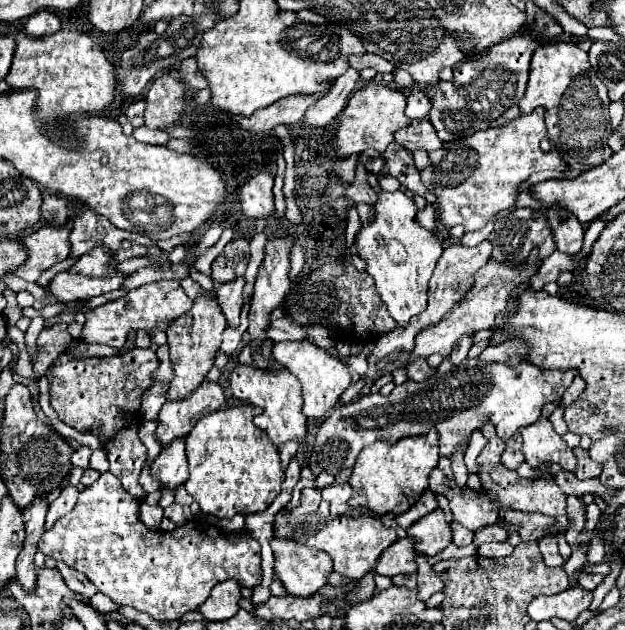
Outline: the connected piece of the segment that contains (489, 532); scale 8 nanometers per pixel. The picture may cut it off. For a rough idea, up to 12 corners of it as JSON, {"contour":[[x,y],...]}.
{"contour":[[486,526],[474,536],[476,546],[504,542],[508,532],[500,526]]}

